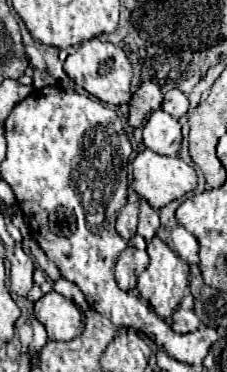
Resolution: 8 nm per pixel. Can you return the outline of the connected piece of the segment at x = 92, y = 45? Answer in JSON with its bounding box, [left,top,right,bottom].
[64,38,132,106]

